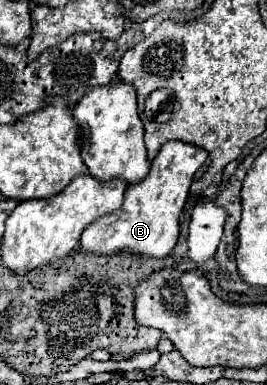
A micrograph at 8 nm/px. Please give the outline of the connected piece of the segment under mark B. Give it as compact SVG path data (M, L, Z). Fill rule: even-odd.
M167 142L151 162L151 170L145 180L139 184L133 184L125 192L125 202L117 214L107 214L105 218L99 218L93 222L93 226L87 226L81 234L81 252L85 254L97 254L97 256L111 256L111 254L133 254L139 258L165 258L169 252L175 248L177 238L179 238L179 216L185 208L187 196L189 196L189 186L193 182L193 174L203 166L207 158L207 152L185 142Z

